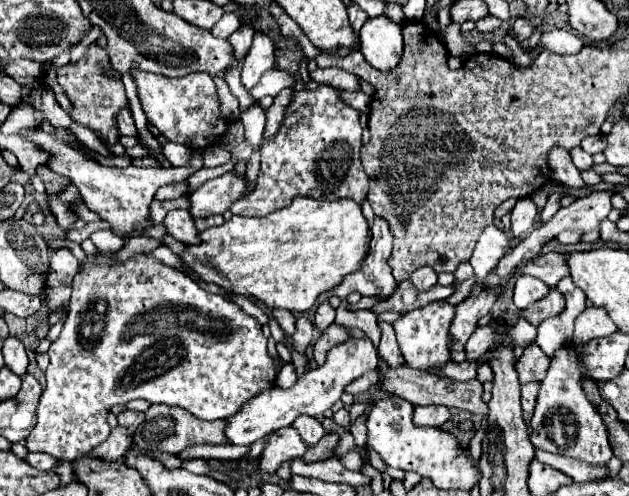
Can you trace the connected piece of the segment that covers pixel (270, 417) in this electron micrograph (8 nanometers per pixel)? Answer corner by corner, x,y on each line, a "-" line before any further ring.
369,338
349,340
341,346
335,346
333,350
329,350
327,362
319,368
309,370
307,376
303,380
297,380
295,386
287,390
275,386
271,392
261,392
259,396
255,396
255,400
251,400
251,404
247,404
247,408
243,408
243,412
237,412
235,416
227,418
227,428
225,428
227,438
231,440
231,444
251,446
255,440
263,438
271,430
291,426
299,414
319,416
339,400
343,388
349,382
363,376
365,372
377,370
377,366
379,366
379,354

